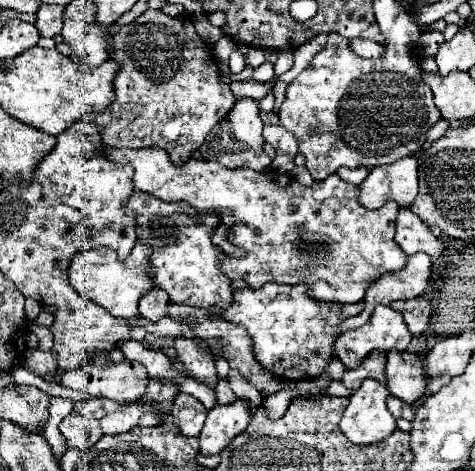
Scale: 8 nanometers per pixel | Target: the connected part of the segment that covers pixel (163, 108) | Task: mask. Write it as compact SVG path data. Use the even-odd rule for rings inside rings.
M147 9L135 21L121 25L115 35L111 35L111 55L121 63L119 73L113 79L115 99L113 103L95 117L101 129L103 143L109 147L161 147L167 151L175 165L187 161L193 151L201 147L205 135L231 111L235 95L227 83L221 81L221 73L213 53L207 43L197 35L191 19L171 17L161 9Z

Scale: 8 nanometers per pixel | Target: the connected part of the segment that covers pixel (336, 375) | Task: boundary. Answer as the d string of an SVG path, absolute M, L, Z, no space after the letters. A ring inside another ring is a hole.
M333 357L333 359L327 363L325 371L327 371L327 375L329 375L331 379L337 379L337 381L339 381L339 379L343 377L343 373L345 373L345 367L343 367L343 363L337 361L337 357Z

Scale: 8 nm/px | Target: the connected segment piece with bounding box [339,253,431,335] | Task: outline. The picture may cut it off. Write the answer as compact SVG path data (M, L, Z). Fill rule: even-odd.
M423 253L409 255L403 269L385 273L369 285L363 299L365 309L357 317L343 321L343 325L339 327L339 335L349 329L357 329L365 325L377 305L389 305L391 301L397 301L397 299L411 299L421 295L427 287L429 275L431 275L431 257Z

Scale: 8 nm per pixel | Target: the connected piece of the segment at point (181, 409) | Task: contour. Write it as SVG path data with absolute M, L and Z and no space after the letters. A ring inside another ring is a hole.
M179 393L175 397L175 403L171 405L169 411L173 423L179 427L181 435L191 435L197 437L201 433L201 427L205 423L207 417L207 409L203 407L203 403L199 399L195 399L193 395L187 393Z

